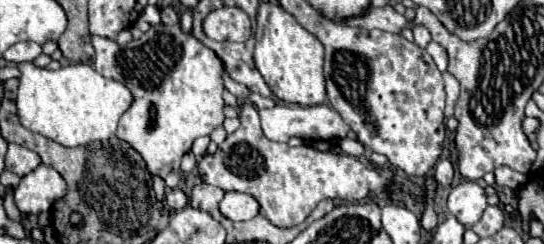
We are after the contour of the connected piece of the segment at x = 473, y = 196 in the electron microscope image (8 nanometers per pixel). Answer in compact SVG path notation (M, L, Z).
M464 180L448 196L448 210L468 228L480 220L486 206L486 192L478 182Z

